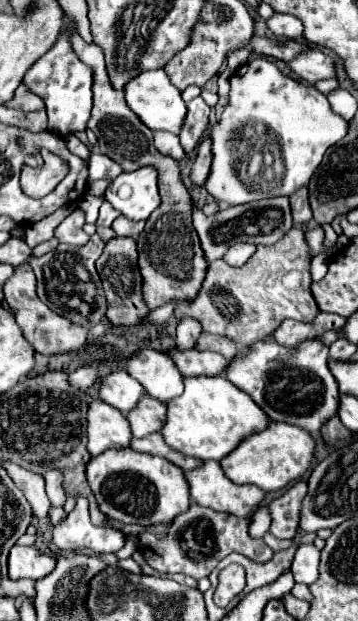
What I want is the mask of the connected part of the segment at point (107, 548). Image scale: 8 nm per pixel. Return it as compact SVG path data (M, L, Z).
M76 497L76 509L68 515L64 523L54 527L52 541L62 549L88 547L96 553L116 553L124 545L124 533L96 527L90 521L88 501Z

